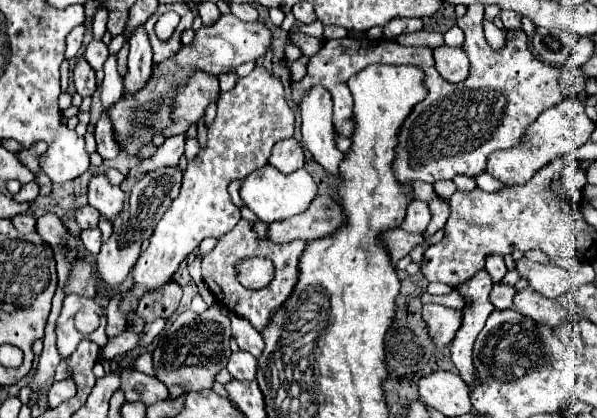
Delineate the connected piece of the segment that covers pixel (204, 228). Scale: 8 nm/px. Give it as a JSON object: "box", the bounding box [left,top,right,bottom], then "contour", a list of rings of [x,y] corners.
{"box":[120,66,294,312],"contour":[[[256,66],[244,78],[238,78],[230,92],[220,94],[216,118],[208,126],[206,148],[200,148],[196,158],[188,162],[178,198],[164,212],[150,236],[150,246],[140,254],[132,270],[134,286],[126,292],[120,306],[124,312],[132,312],[142,294],[170,282],[180,262],[188,258],[204,238],[220,238],[238,224],[240,208],[232,204],[228,184],[232,180],[244,180],[250,172],[266,166],[272,146],[278,140],[292,138],[294,130],[294,112],[286,102],[284,86],[280,78],[262,66]]]}

